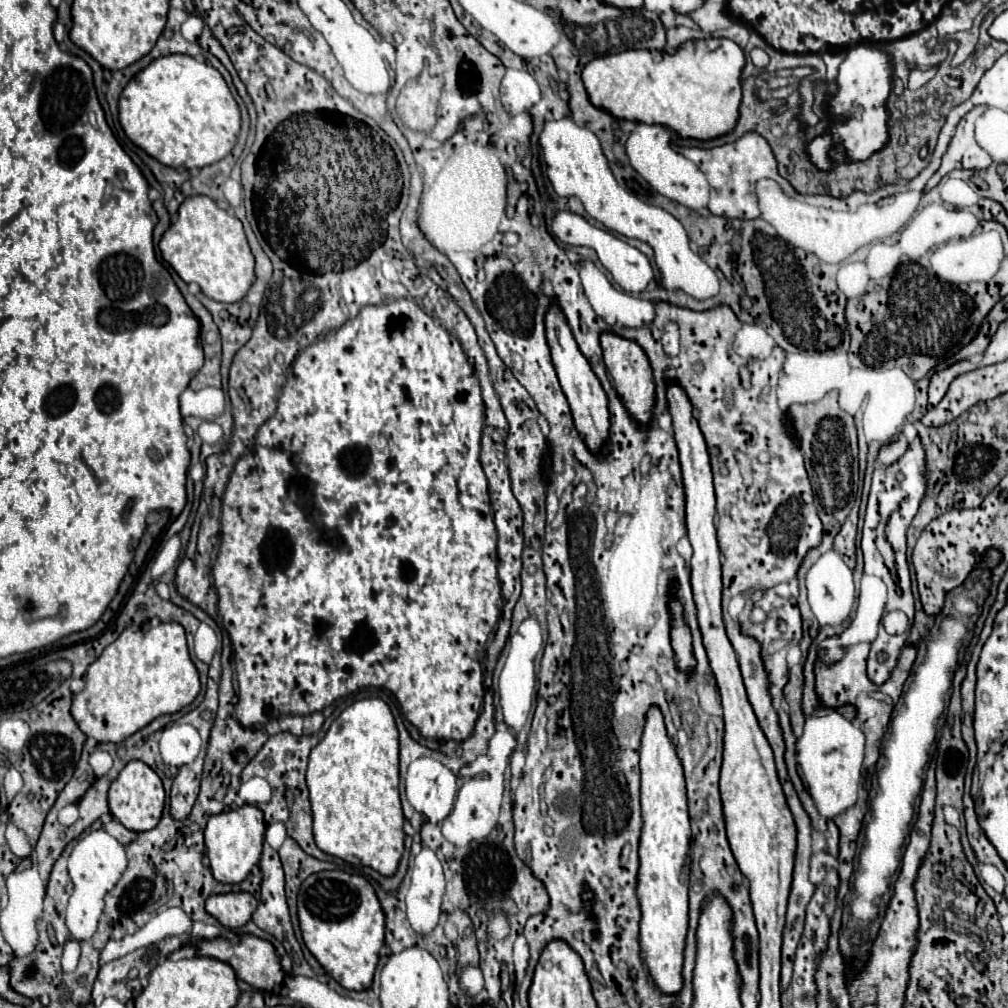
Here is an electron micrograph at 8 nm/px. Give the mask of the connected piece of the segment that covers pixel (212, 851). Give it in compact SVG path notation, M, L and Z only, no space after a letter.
M243 805L235 811L209 817L205 827L205 847L211 865L211 873L221 883L241 883L251 869L259 863L265 837L263 811L255 805Z

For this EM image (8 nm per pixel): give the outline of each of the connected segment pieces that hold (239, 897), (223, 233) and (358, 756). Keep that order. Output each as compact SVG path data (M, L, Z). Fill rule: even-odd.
M225 893L213 895L205 901L205 909L211 917L215 917L223 927L243 927L253 911L257 909L257 899L251 893Z
M187 197L177 221L163 233L159 241L163 261L167 261L185 283L197 283L201 291L213 301L235 303L241 301L255 281L253 255L247 245L241 221L225 209L219 209L211 197Z
M383 699L349 705L311 751L307 787L313 809L313 835L327 855L365 865L385 877L395 875L403 855L403 811L399 801L399 733Z

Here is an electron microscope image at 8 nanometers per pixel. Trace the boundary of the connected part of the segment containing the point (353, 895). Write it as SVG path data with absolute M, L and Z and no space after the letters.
M321 871L301 885L297 905L301 935L313 957L341 987L367 989L373 981L385 931L385 917L371 883L345 871Z

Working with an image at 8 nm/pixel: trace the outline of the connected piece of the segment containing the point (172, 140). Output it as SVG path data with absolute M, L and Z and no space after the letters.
M165 55L141 69L119 97L119 123L125 135L167 167L207 167L231 153L241 127L239 107L221 77L205 61Z

